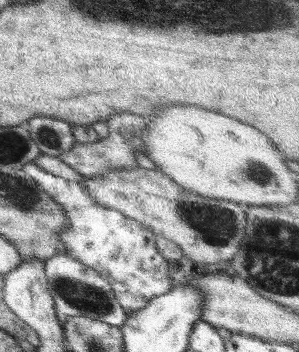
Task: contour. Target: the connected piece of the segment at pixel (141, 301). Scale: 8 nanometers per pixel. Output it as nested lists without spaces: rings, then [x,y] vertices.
[[[34,162],[25,165],[21,171],[64,207],[71,227],[59,236],[66,245],[65,254],[92,267],[108,280],[126,317],[132,317],[132,313],[144,308],[150,299],[170,291],[172,280],[169,260],[156,248],[157,236],[150,228],[124,216],[122,212],[96,203],[88,189],[79,182],[46,173],[40,166],[35,166]]]

